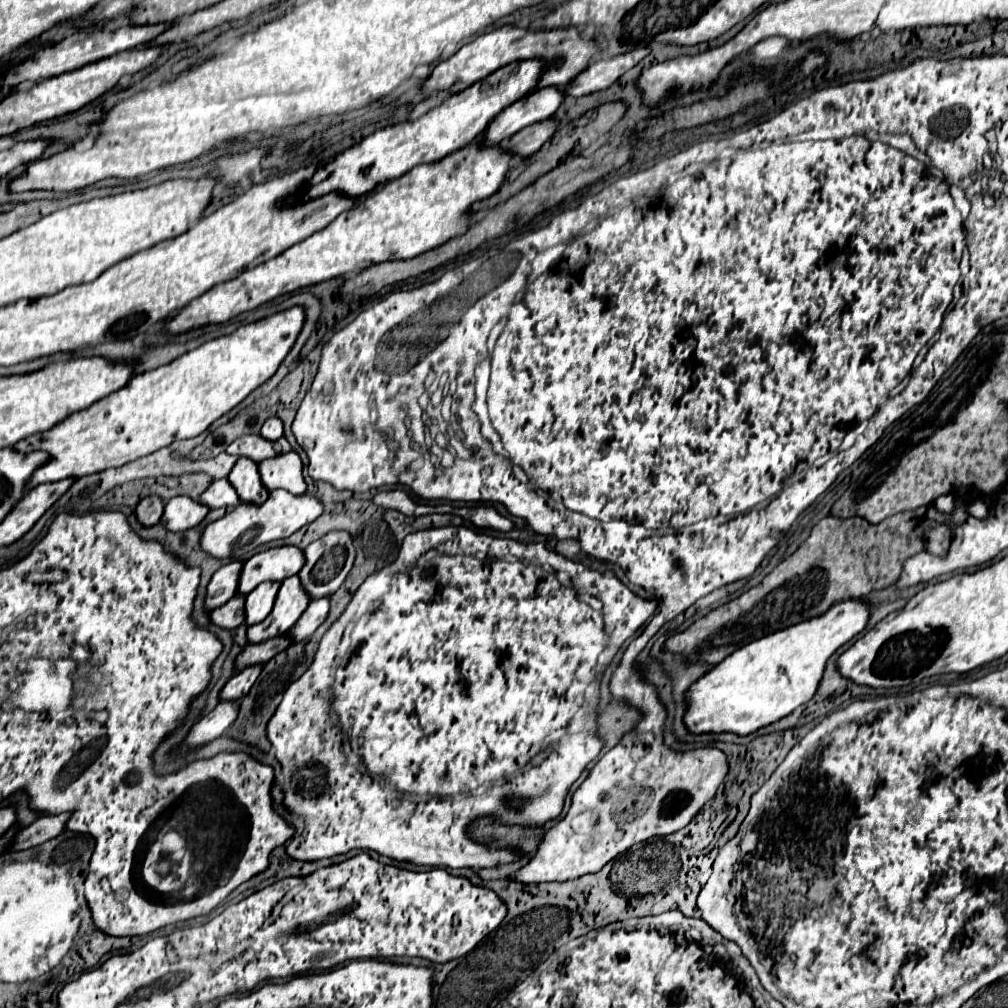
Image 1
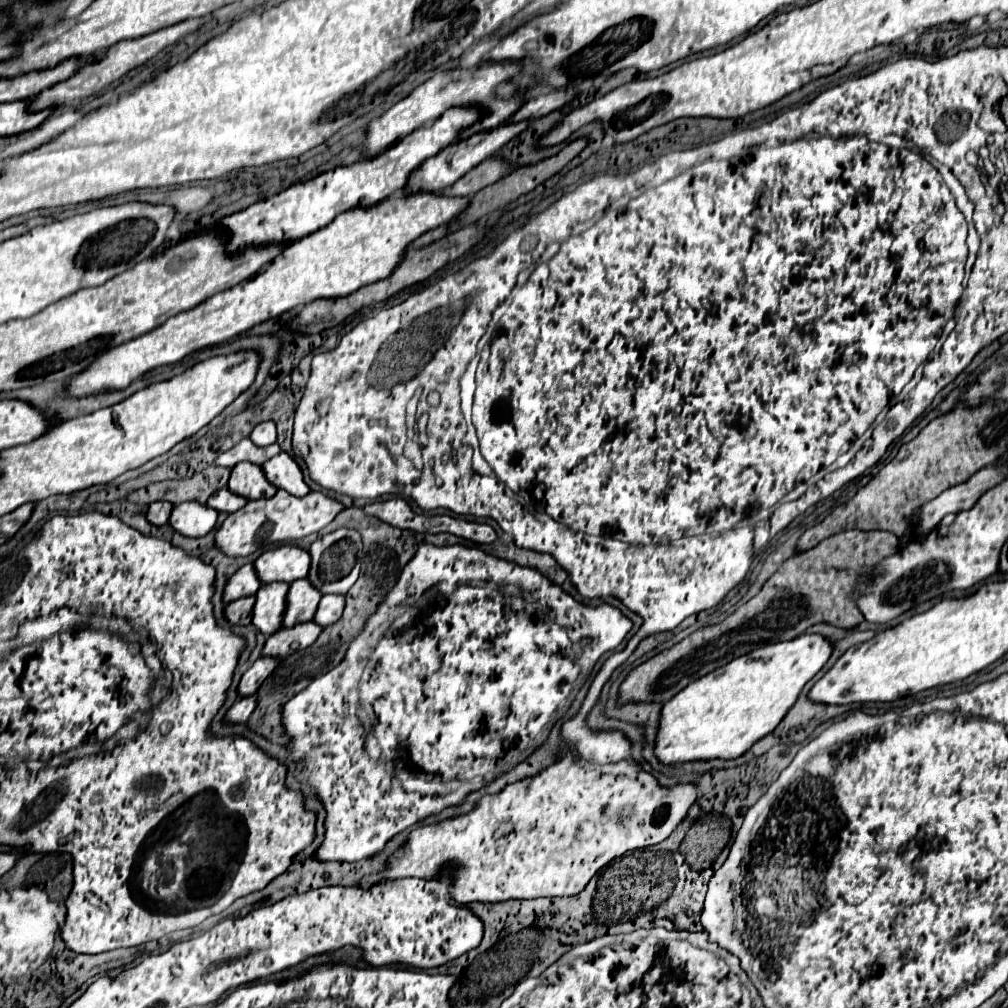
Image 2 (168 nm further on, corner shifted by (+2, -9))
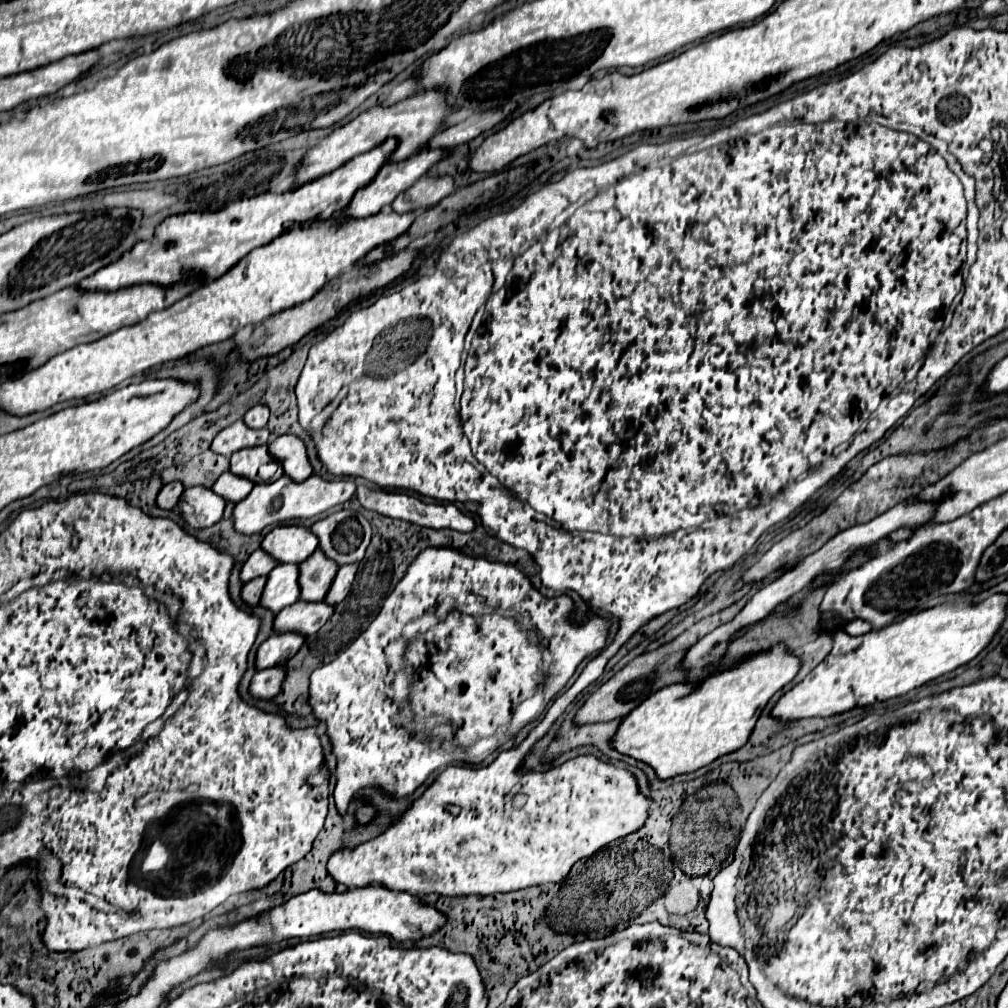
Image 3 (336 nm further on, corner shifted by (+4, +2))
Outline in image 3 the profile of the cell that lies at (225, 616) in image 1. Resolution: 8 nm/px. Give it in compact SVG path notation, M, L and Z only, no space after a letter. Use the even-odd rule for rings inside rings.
M257 577L257 579L249 581L249 583L245 583L245 585L243 585L243 589L241 589L241 599L243 599L247 605L255 607L255 605L259 603L261 593L263 593L265 581L267 581L267 577Z

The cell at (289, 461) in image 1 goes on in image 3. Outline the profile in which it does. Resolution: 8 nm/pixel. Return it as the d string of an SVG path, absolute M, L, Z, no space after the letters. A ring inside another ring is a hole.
M293 435L277 437L275 441L269 443L269 455L277 463L281 463L285 475L289 475L297 483L305 481L313 473L309 459L307 459L305 445L299 437L293 437Z

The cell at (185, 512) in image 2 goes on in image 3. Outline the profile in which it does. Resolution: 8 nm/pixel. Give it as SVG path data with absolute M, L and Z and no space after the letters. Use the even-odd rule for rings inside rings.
M189 487L183 491L177 509L189 527L205 529L215 525L225 509L225 499L205 487Z

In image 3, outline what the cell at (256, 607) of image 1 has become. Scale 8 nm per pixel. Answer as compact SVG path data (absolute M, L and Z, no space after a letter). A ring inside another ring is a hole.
M277 565L269 575L261 595L259 605L279 613L287 605L293 605L299 599L299 583L297 583L299 567L297 565Z

